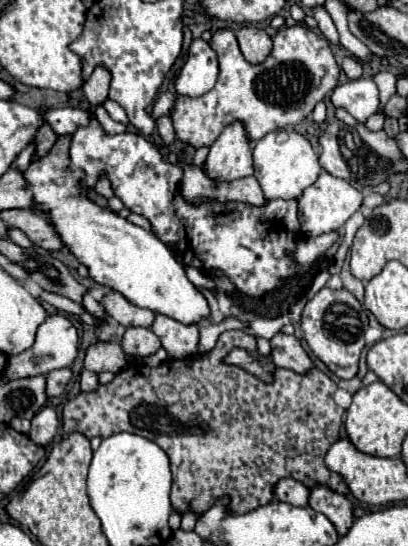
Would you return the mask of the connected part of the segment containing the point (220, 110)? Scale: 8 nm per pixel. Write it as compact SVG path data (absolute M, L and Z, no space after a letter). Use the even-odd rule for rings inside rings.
M303 24L281 28L273 38L271 54L257 66L243 60L237 38L231 30L213 32L209 44L219 56L217 84L213 90L197 98L177 96L171 112L177 138L193 148L211 146L231 122L243 122L247 136L253 142L269 132L299 124L313 112L315 104L337 86L341 72L327 40Z

